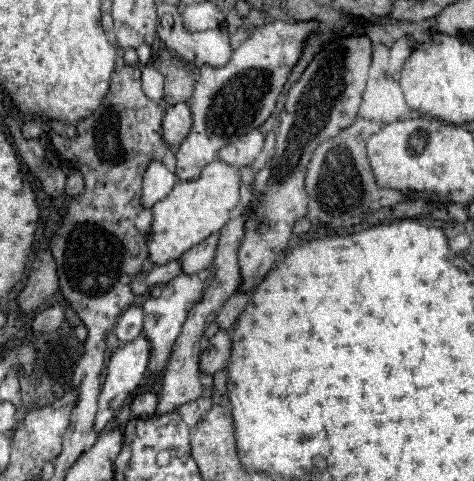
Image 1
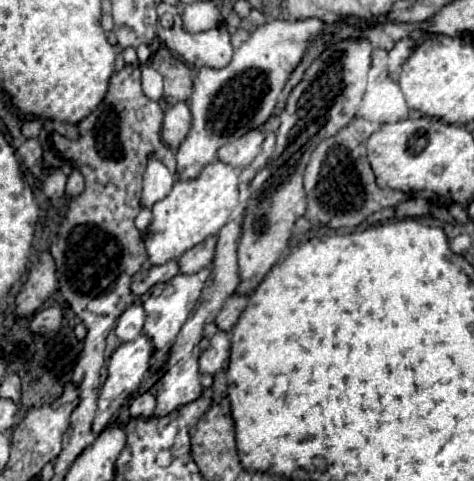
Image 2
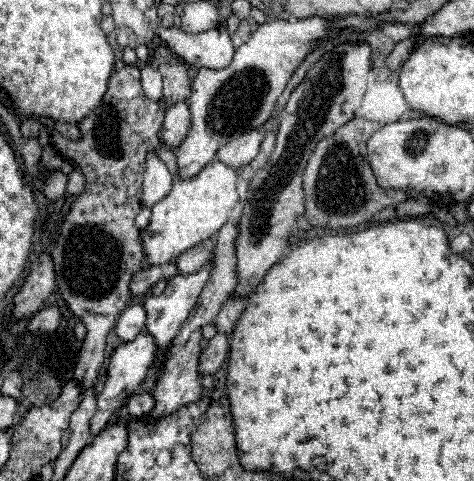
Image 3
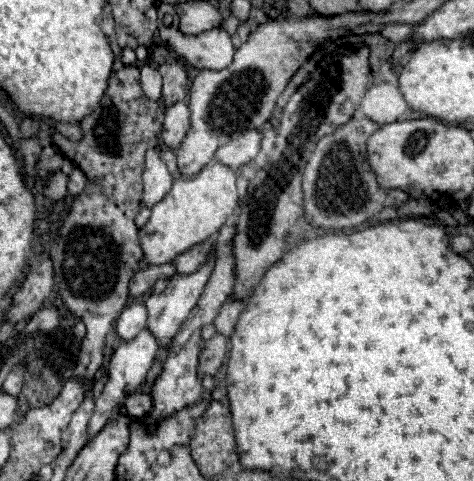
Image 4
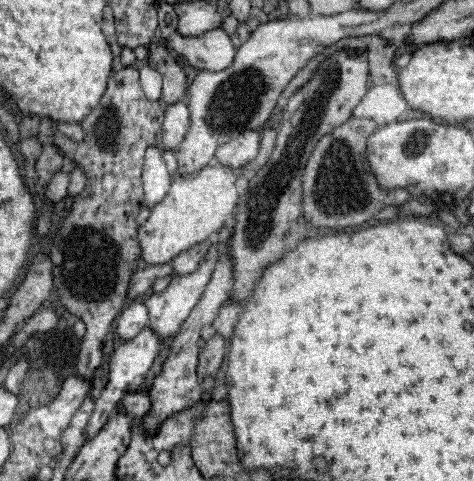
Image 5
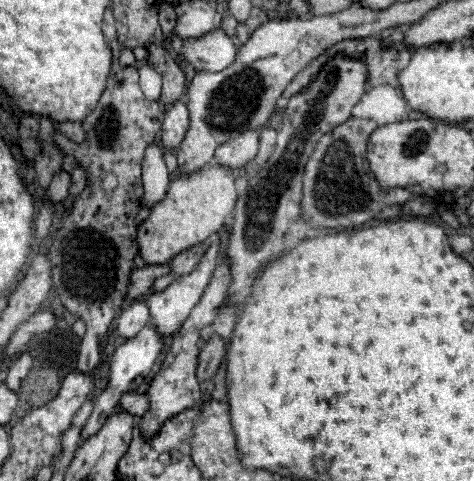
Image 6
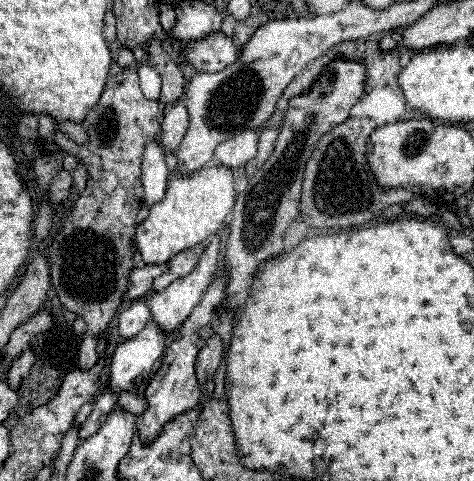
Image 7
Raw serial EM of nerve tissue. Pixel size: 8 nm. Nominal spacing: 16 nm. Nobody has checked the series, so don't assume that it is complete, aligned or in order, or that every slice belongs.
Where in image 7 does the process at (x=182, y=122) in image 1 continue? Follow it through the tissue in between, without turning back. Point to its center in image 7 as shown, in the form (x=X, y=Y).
(x=175, y=125)

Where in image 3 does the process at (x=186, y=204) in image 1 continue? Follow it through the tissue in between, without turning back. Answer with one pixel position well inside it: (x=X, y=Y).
(x=197, y=208)

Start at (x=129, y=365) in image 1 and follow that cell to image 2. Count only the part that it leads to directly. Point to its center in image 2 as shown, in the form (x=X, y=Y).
(x=127, y=367)

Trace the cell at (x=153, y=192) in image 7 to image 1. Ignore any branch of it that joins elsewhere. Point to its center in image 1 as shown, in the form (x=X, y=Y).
(x=158, y=182)

